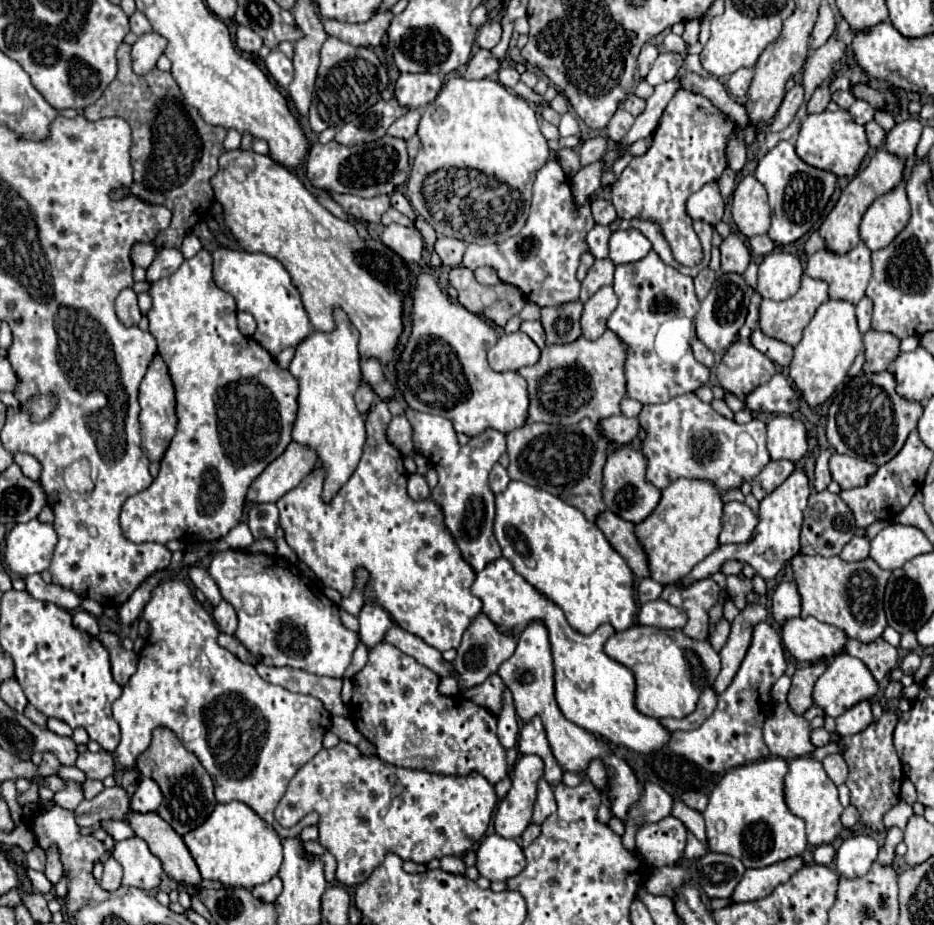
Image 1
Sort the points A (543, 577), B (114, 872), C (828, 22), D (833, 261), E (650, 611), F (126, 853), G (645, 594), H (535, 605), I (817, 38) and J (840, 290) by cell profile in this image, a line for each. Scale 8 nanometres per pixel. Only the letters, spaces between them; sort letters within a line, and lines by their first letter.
A
B
C I
D J
E
F
G
H

